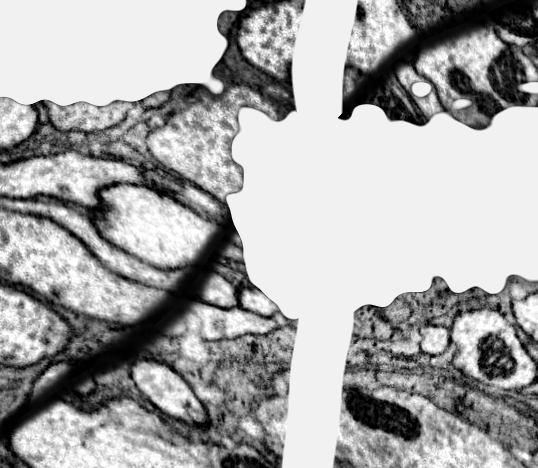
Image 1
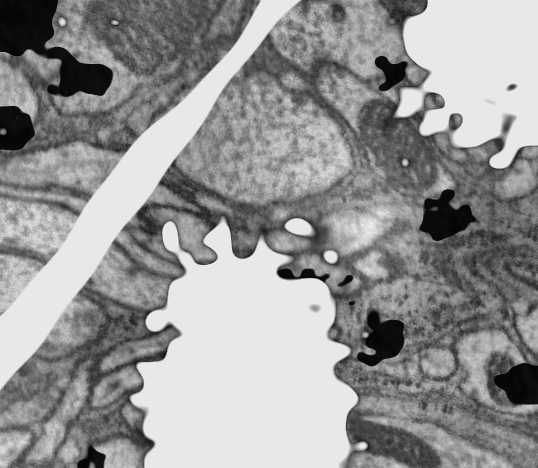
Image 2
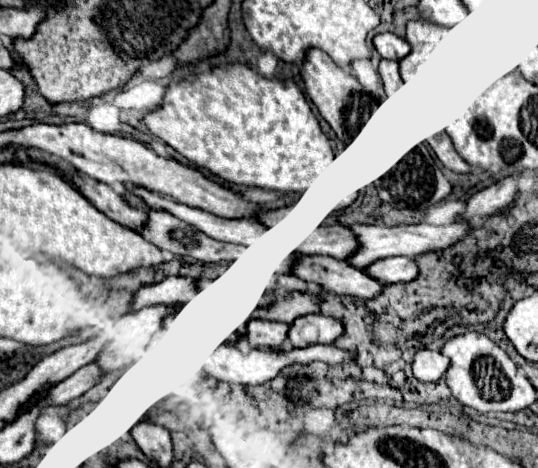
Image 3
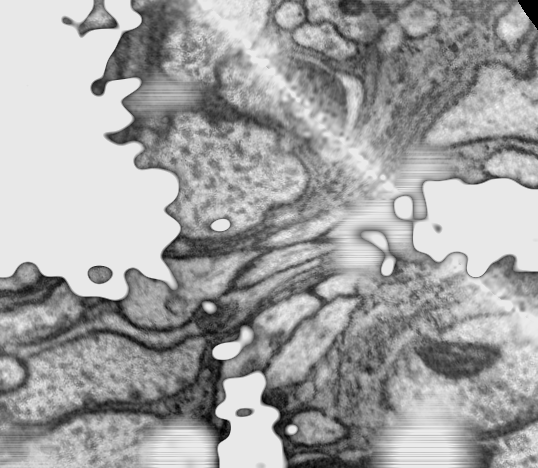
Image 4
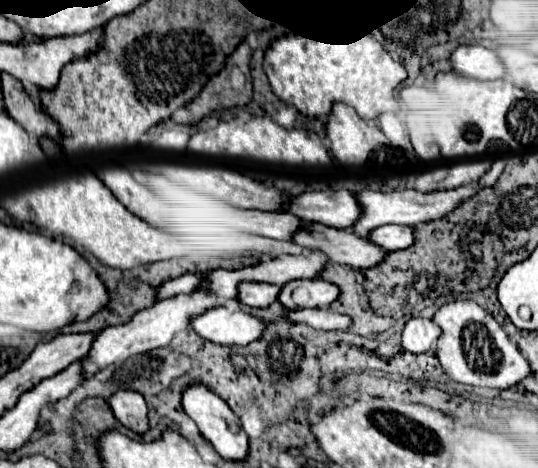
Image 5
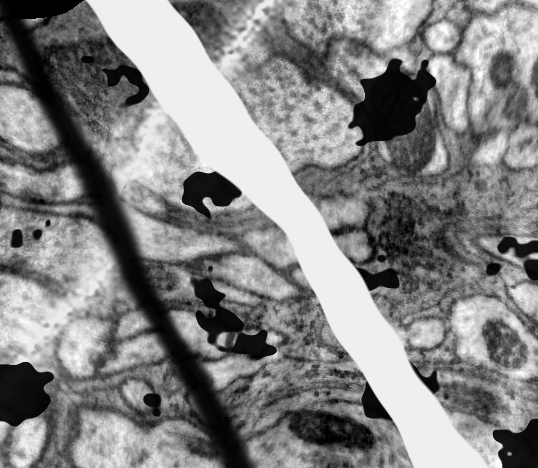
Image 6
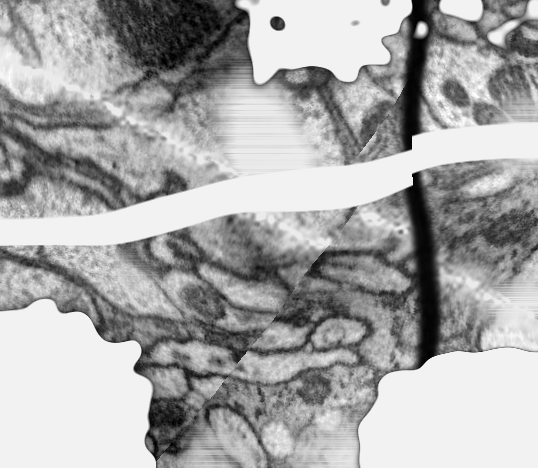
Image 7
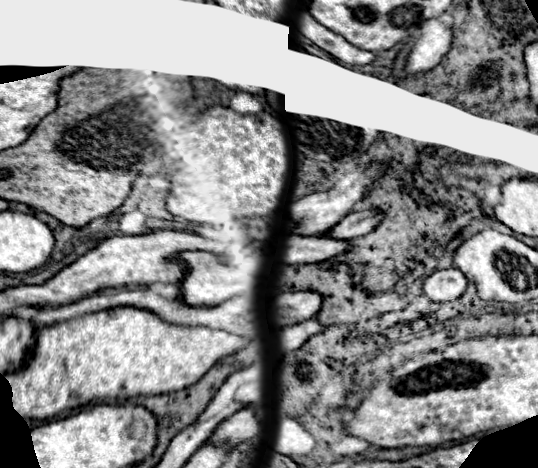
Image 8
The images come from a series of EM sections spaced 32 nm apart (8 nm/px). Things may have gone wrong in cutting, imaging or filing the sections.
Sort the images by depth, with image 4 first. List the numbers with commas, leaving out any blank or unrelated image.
4, 6, 1, 2, 8, 7, 3, 5

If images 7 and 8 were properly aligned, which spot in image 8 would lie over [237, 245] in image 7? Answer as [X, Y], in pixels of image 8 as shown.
[251, 235]

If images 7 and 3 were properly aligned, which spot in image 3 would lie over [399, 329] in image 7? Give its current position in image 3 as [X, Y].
[370, 328]

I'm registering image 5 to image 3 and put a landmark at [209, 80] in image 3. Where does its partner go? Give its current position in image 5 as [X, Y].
[230, 125]

